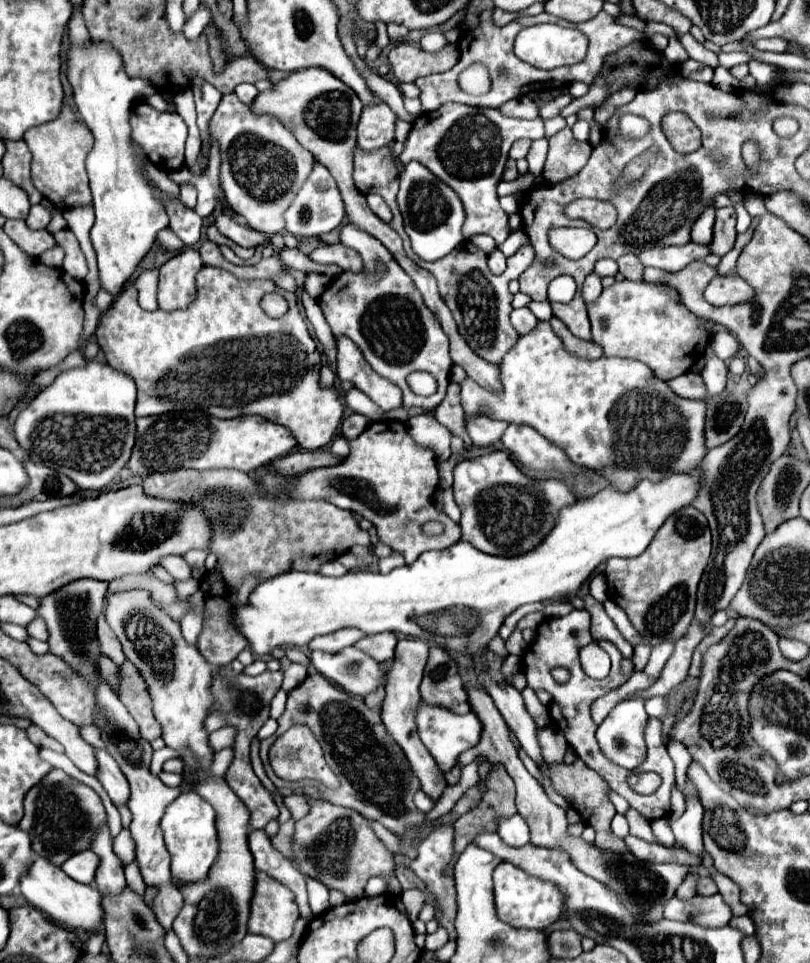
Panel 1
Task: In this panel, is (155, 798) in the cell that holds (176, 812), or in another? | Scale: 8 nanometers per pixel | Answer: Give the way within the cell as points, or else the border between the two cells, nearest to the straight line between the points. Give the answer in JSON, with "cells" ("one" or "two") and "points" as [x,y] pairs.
{"cells":"two","points":[[172,879],[170,854],[164,841],[160,821],[167,806],[175,798],[178,798],[182,792]]}

